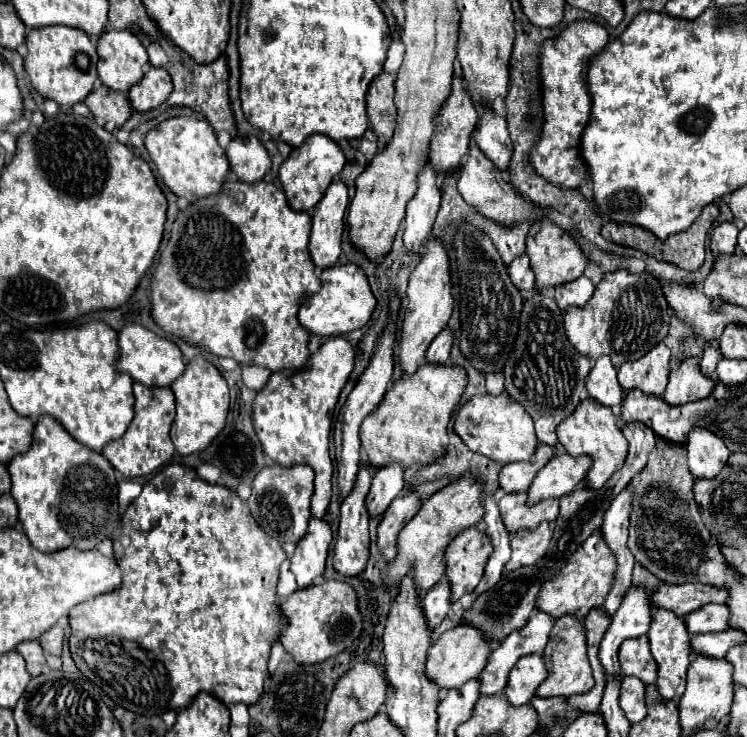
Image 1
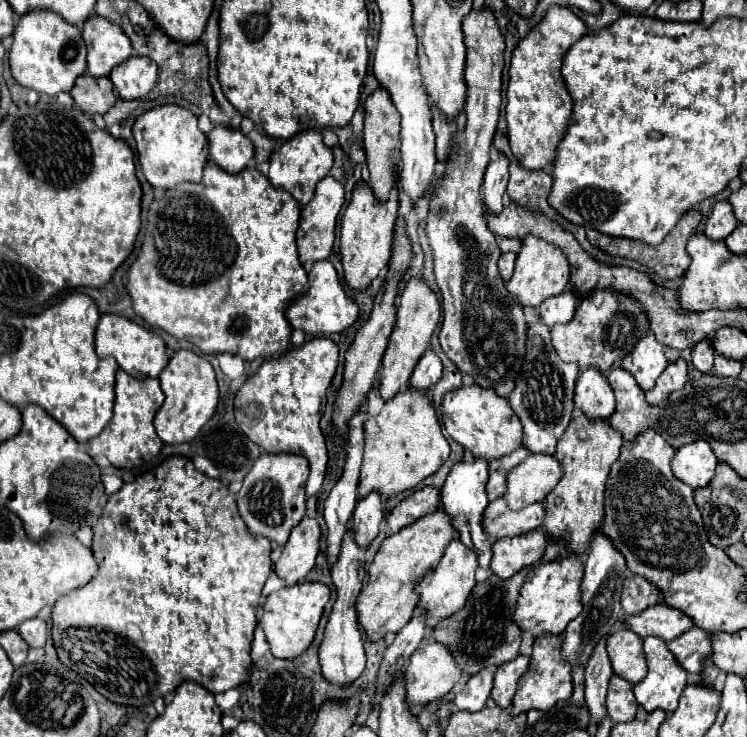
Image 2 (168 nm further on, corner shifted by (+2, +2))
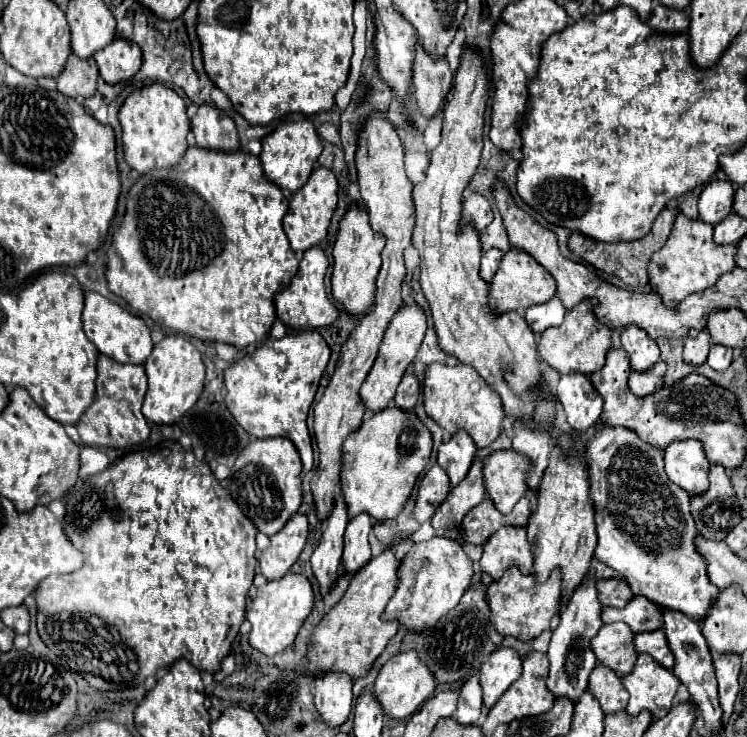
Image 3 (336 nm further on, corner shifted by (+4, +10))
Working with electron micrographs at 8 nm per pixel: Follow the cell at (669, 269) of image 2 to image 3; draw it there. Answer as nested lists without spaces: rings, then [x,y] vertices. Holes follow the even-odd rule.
[[[663,208],[659,212],[659,216],[655,218],[653,226],[651,226],[651,232],[647,236],[643,236],[641,240],[635,240],[635,242],[617,242],[617,244],[597,244],[597,242],[589,242],[589,238],[581,236],[581,234],[573,234],[569,236],[567,240],[567,246],[569,250],[579,256],[583,262],[587,262],[589,266],[605,272],[605,274],[611,274],[615,278],[619,278],[623,284],[631,286],[631,288],[641,288],[641,286],[647,286],[647,264],[649,264],[649,258],[653,256],[653,252],[657,252],[663,244],[665,244],[665,238],[669,236],[669,230],[673,228],[673,218],[677,216],[679,210],[671,210],[671,208]]]

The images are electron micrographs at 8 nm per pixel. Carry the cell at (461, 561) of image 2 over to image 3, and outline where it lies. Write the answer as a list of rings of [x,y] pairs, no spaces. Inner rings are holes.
[[[435,536],[429,542],[413,544],[411,550],[401,560],[397,570],[397,590],[389,600],[383,620],[397,620],[411,632],[425,632],[429,626],[435,626],[449,610],[457,606],[473,578],[473,562],[463,552],[459,542],[449,538]]]

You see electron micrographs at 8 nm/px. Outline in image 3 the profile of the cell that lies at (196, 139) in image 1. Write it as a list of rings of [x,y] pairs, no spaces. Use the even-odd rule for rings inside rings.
[[[155,82],[131,92],[119,108],[119,122],[123,130],[121,142],[125,162],[139,174],[177,166],[177,160],[181,160],[181,154],[185,154],[189,148],[187,134],[191,132],[191,126],[185,102],[175,94],[175,90],[167,88],[165,84]]]

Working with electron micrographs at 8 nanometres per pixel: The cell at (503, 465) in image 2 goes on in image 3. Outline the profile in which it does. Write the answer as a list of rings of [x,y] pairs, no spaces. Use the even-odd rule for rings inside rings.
[[[475,460],[469,468],[469,474],[457,486],[451,488],[445,502],[437,508],[437,512],[431,518],[431,526],[435,530],[451,530],[459,526],[461,518],[485,498],[485,486],[481,484],[481,466],[483,460]]]

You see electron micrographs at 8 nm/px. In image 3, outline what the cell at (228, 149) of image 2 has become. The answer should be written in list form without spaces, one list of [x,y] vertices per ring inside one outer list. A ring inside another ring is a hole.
[[[213,104],[199,106],[191,118],[191,132],[199,148],[209,150],[237,150],[239,138],[233,120]]]

